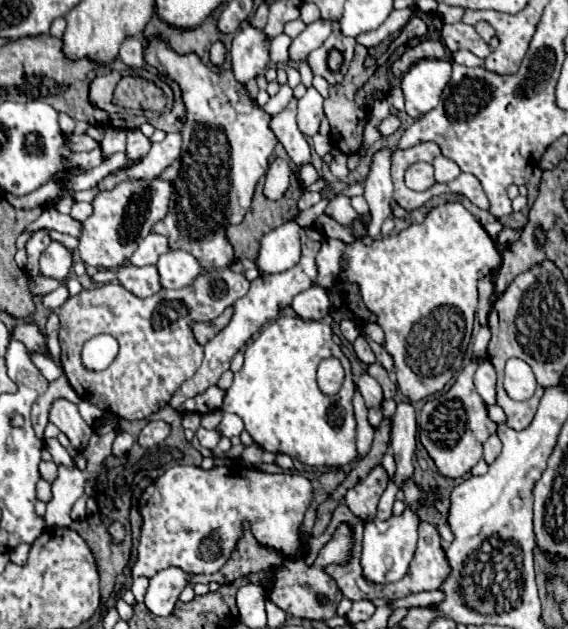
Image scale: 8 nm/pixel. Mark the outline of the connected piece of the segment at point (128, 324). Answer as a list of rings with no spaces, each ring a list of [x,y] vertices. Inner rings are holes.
[[[230,267],[204,271],[194,285],[178,291],[162,289],[160,293],[140,299],[124,289],[120,283],[108,283],[68,297],[60,307],[60,361],[64,375],[78,393],[86,399],[110,411],[122,419],[146,419],[164,405],[168,405],[172,393],[190,379],[202,363],[202,345],[192,335],[192,323],[212,321],[226,307],[234,305],[248,293],[248,281],[242,273],[234,273]],[[108,333],[120,343],[120,351],[112,361],[112,367],[104,371],[88,371],[82,365],[82,345],[94,335]]]

